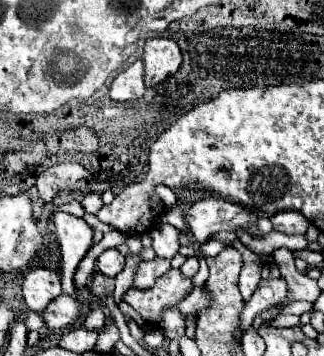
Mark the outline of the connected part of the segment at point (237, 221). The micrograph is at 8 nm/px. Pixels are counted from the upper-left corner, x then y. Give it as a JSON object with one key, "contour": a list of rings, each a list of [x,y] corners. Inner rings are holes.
{"contour":[[[220,197],[198,199],[186,211],[188,231],[194,235],[198,243],[206,243],[206,239],[212,233],[222,231],[222,229],[226,231],[246,229],[254,235],[260,235],[254,227],[257,219],[254,212],[228,199],[220,199]],[[248,215],[252,221],[248,219]]]}

